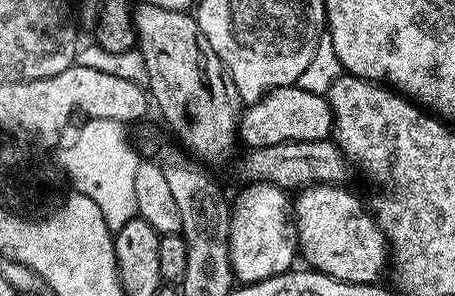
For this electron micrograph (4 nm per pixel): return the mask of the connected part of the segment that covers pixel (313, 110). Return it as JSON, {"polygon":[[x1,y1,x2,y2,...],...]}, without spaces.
{"polygon":[[295,84,275,88,267,92,256,104,246,105,239,117,240,141,247,148,277,146,281,142,313,142,332,135,335,119,326,95,318,96,309,90,301,90]]}

